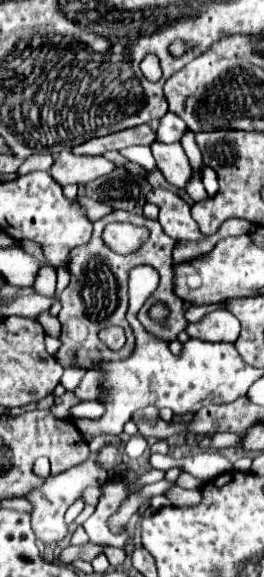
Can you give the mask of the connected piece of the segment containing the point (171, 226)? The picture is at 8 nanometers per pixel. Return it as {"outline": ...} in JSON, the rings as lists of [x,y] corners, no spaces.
{"outline":[[[153,188],[147,194],[147,200],[159,206],[159,224],[175,240],[201,240],[199,228],[191,218],[189,204],[175,196],[171,190]]]}

